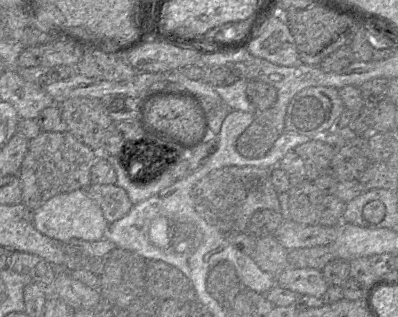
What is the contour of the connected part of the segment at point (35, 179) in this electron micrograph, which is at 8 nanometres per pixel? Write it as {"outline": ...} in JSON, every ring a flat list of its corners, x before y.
{"outline":[[41,131,36,138,29,140,29,148,18,173,22,203,33,211,58,194,86,189,91,184,90,169,97,158,98,153,68,131]]}

